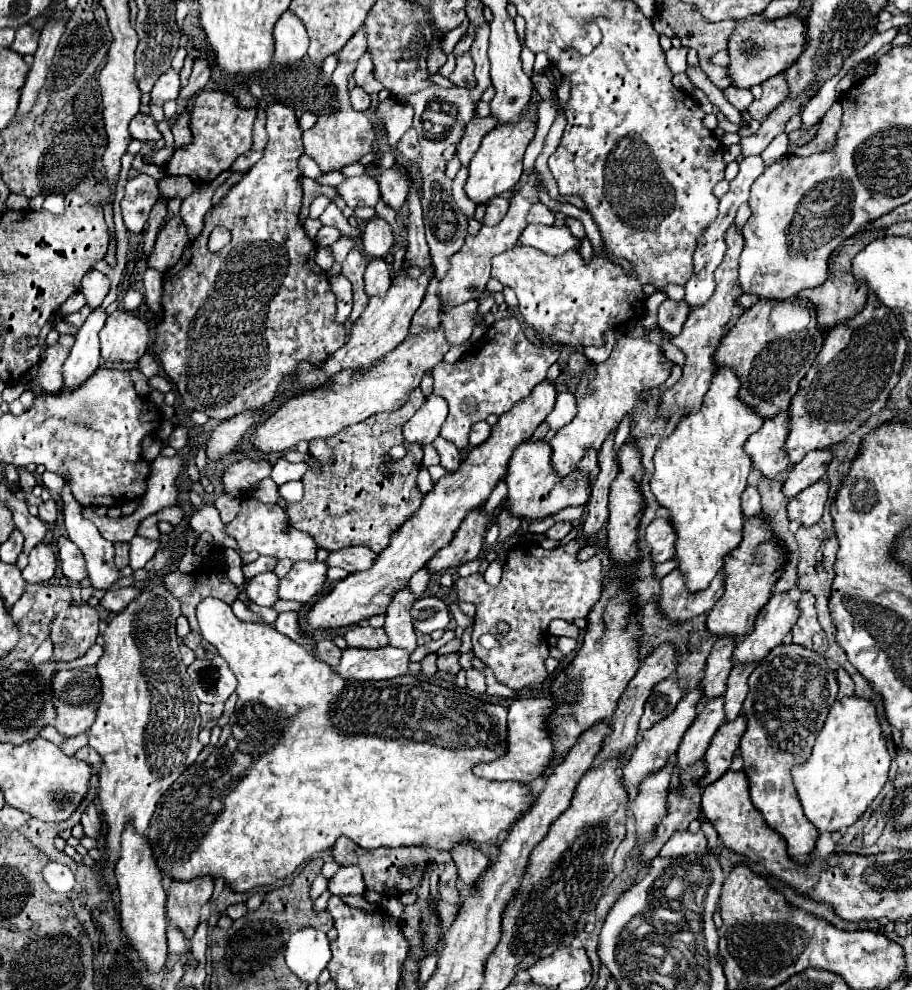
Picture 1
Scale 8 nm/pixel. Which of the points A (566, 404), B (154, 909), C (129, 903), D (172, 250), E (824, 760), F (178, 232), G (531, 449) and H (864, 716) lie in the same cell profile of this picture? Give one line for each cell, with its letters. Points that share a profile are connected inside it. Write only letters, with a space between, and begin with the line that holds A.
A
B C
D F
E H
G

